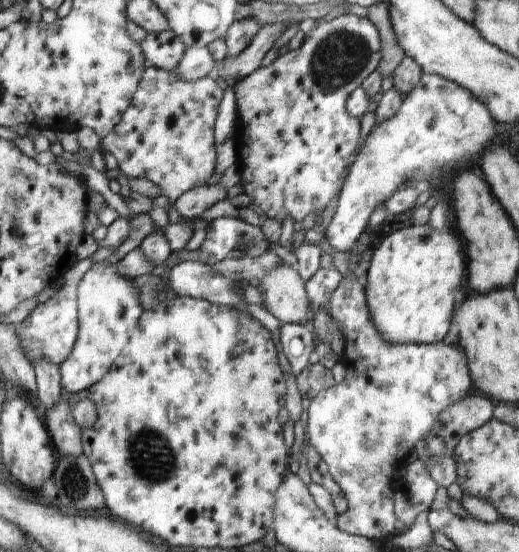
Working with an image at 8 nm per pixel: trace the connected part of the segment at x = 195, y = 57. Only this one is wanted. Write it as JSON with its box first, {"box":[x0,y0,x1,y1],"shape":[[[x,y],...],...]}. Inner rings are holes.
{"box":[175,47,215,80],"shape":[[[187,47],[175,70],[184,80],[195,80],[213,75],[215,60],[206,47]]]}

